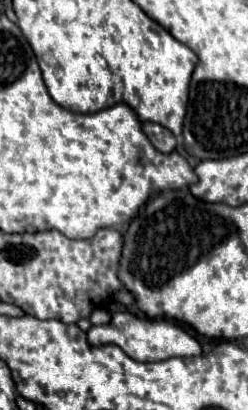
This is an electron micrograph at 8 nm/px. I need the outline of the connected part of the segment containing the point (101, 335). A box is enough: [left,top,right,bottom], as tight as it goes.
[87,313,201,363]

